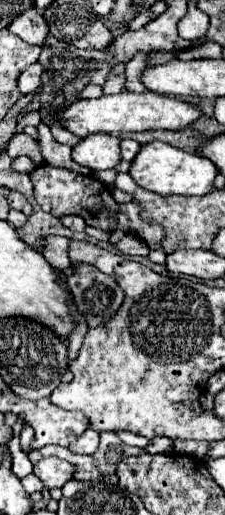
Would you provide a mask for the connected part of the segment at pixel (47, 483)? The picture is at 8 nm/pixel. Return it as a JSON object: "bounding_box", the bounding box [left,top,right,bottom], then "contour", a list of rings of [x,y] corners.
{"bounding_box":[34,457,76,489],"contour":[[[46,457],[34,467],[34,475],[40,477],[46,489],[62,487],[66,481],[74,477],[74,473],[76,473],[74,465],[70,465],[68,461],[56,459],[56,457]]]}

